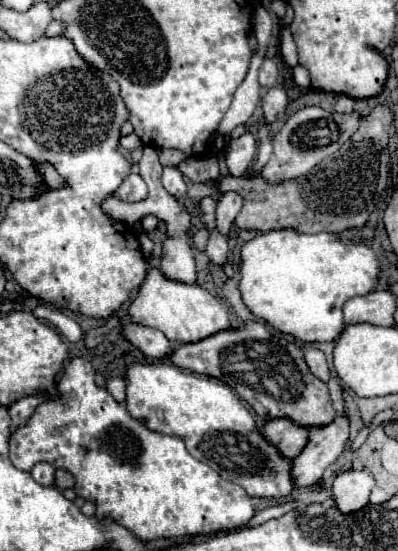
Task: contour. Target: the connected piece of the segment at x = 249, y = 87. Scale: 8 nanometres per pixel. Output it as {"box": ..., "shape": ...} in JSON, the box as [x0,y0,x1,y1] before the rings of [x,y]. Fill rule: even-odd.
{"box":[220,54,264,136],"shape":[[[254,54],[252,62],[250,62],[250,70],[246,80],[238,86],[232,106],[228,108],[222,124],[220,124],[220,132],[226,136],[230,134],[236,126],[246,124],[256,108],[256,104],[260,102],[260,84],[258,84],[258,68],[264,60],[264,54]]]}

